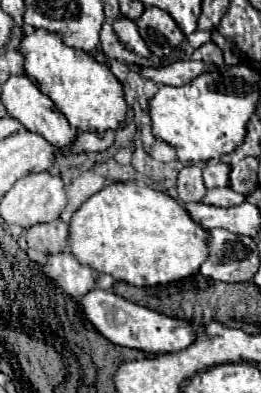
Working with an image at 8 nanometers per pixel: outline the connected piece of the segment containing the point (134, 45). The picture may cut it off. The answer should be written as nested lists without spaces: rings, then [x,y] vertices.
[[[117,17],[117,19],[113,21],[113,31],[115,31],[117,39],[121,41],[121,45],[123,45],[125,49],[129,49],[129,51],[133,51],[133,53],[137,53],[137,55],[147,55],[147,57],[151,55],[149,49],[147,49],[147,45],[143,43],[139,31],[137,31],[137,25],[135,25],[131,19],[127,19],[127,17]]]

